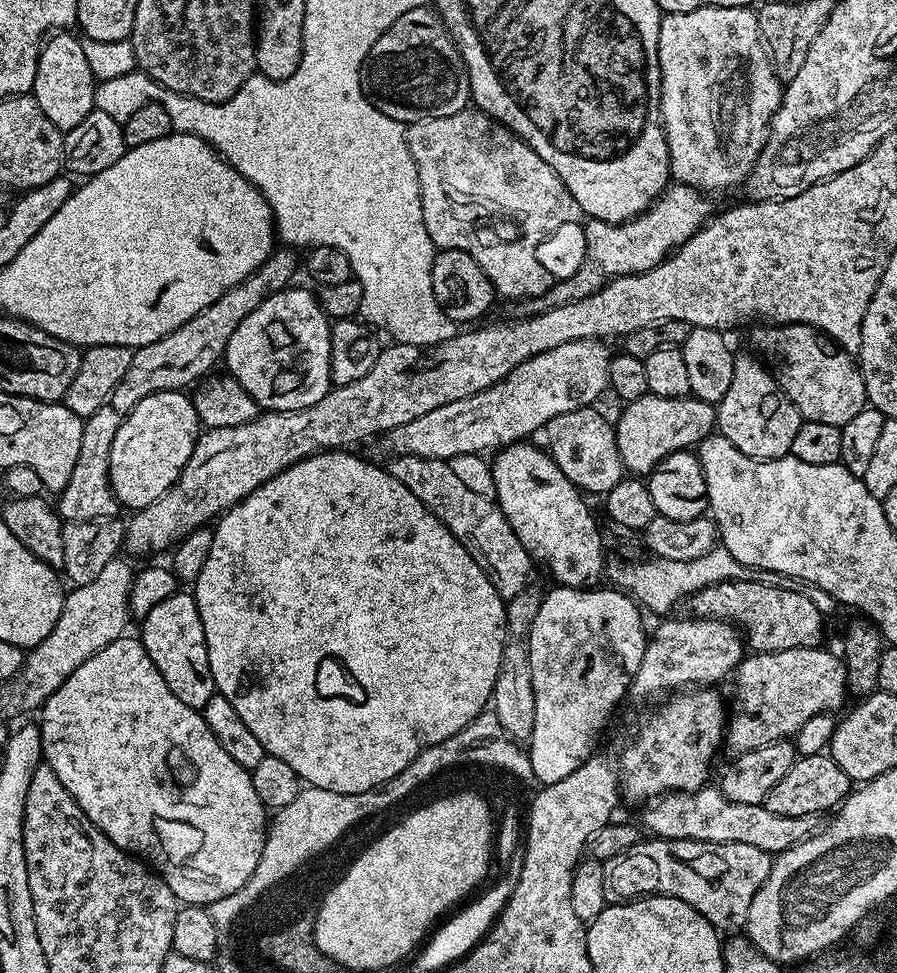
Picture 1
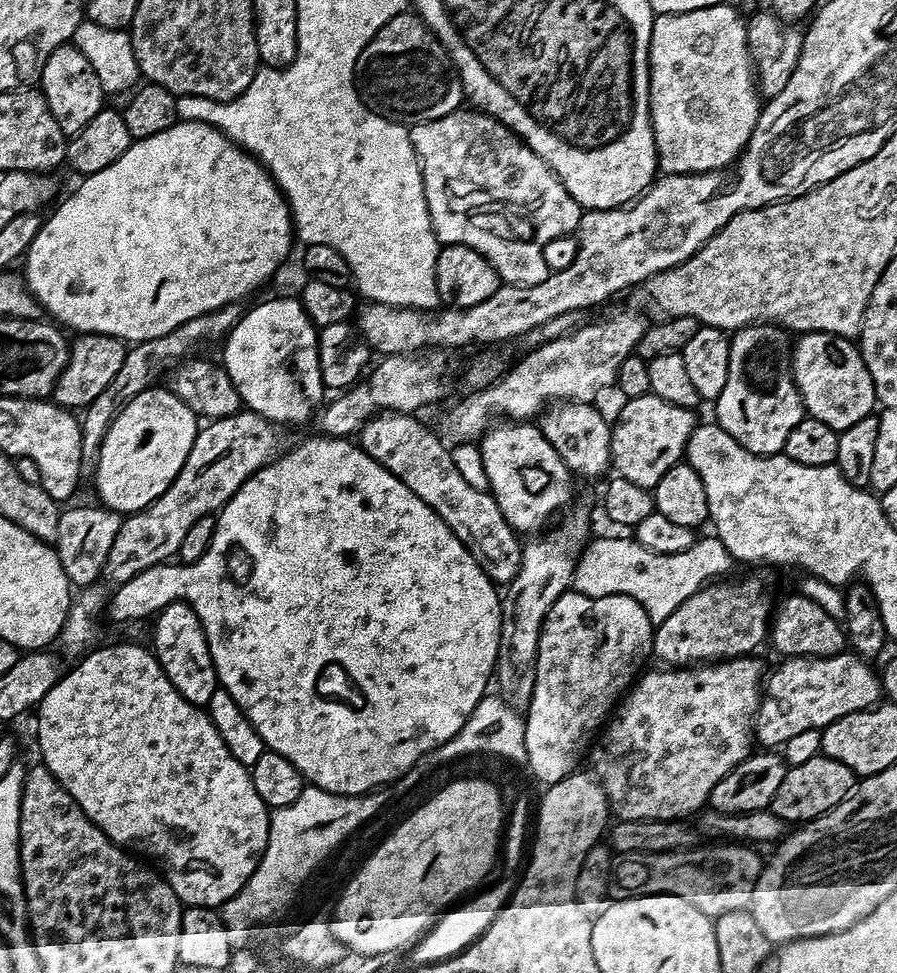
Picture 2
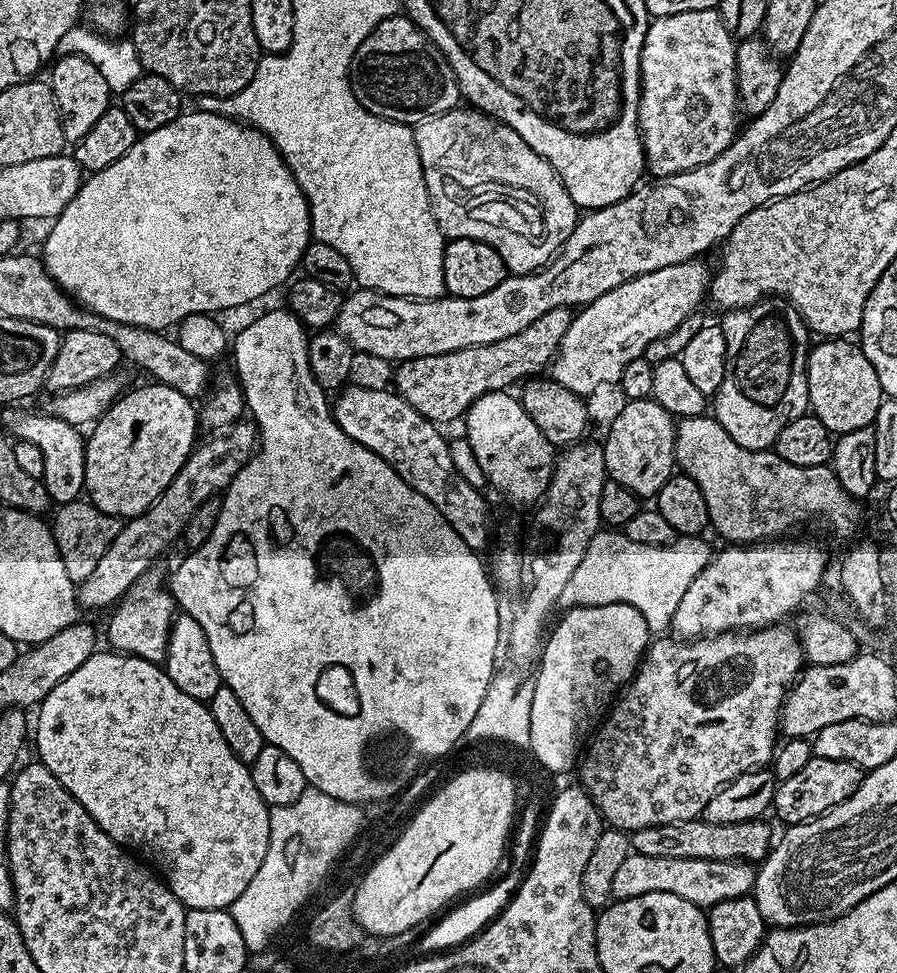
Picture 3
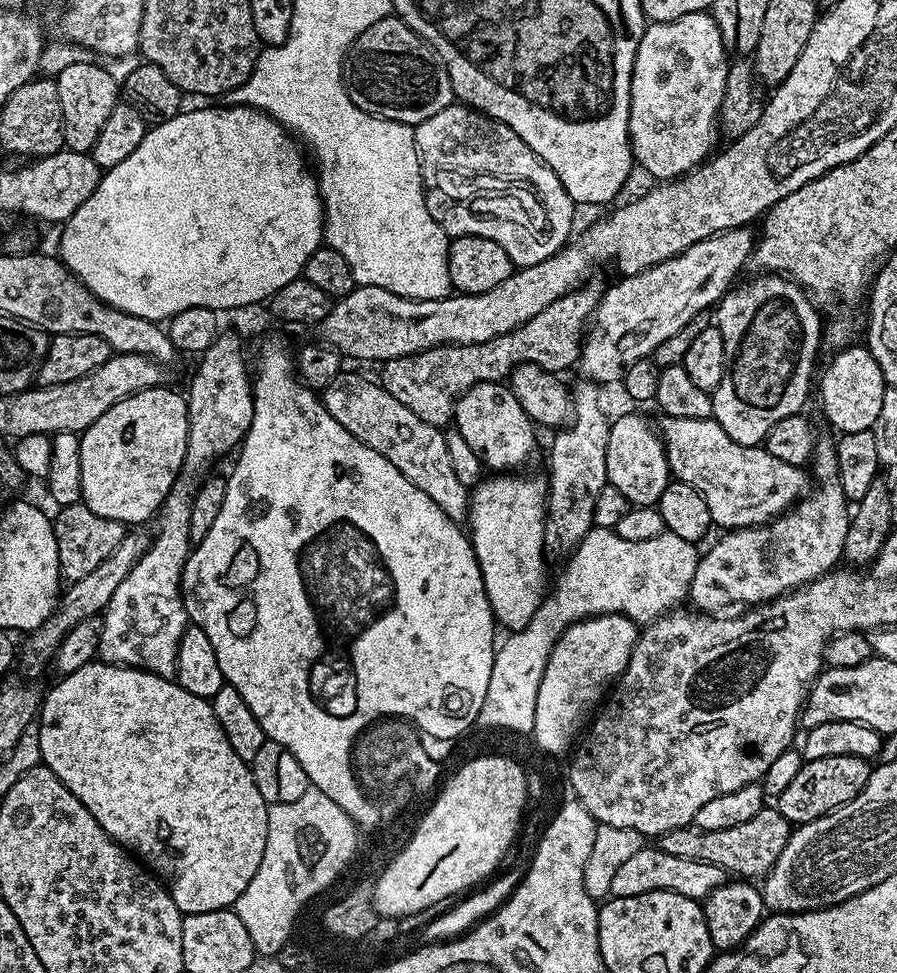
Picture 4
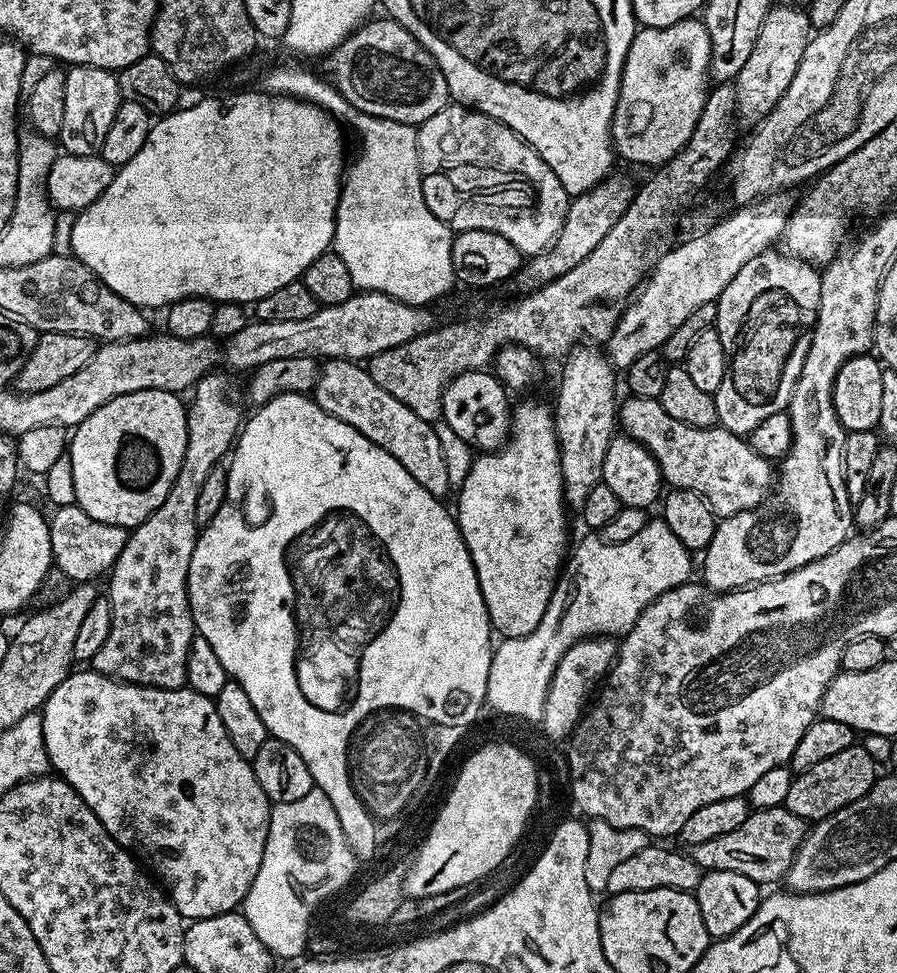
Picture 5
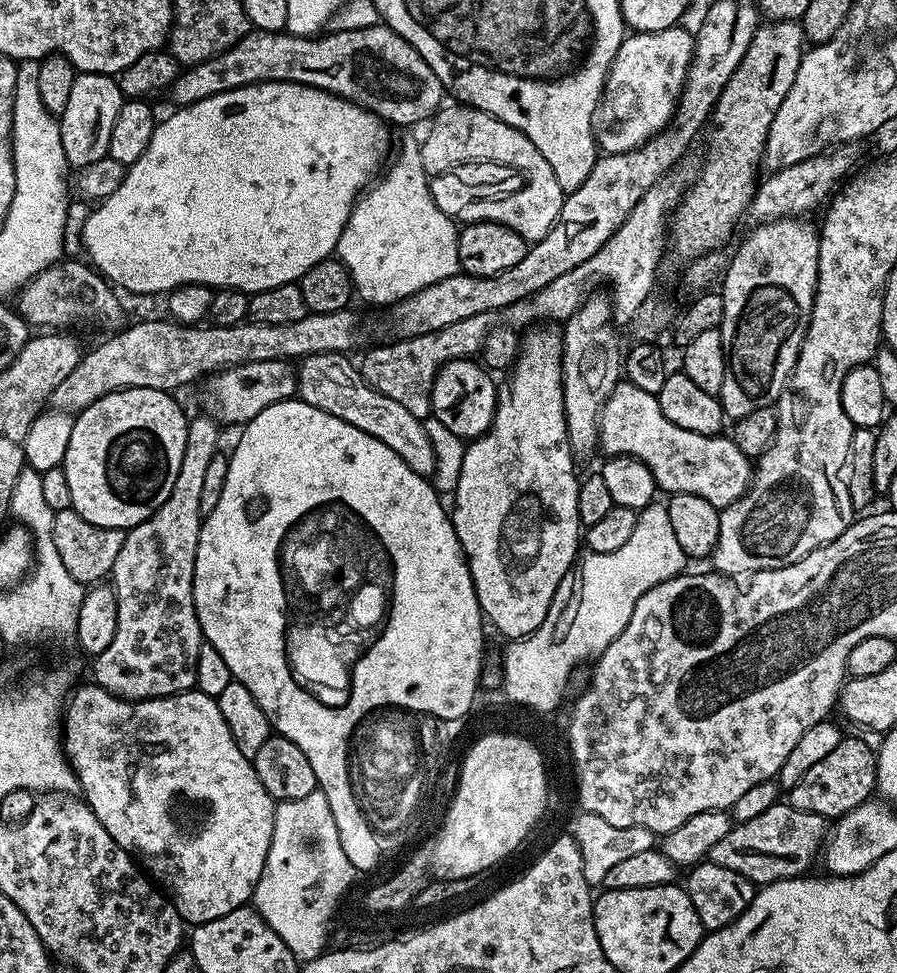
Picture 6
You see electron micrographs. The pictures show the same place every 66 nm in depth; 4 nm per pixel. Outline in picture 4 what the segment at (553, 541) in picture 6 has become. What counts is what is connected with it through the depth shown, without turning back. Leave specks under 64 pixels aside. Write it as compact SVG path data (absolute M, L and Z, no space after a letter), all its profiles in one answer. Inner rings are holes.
M492 474L481 479L471 489L468 501L467 527L470 529L472 549L482 574L486 598L492 607L493 617L501 629L525 628L534 618L540 601L546 595L544 588L544 519L548 506L548 482L540 476L512 476L516 474Z

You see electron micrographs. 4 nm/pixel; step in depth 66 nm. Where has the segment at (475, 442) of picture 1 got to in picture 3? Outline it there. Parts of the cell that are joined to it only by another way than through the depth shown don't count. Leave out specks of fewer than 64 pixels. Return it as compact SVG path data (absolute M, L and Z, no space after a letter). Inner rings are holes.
M697 258L674 266L662 266L662 270L654 270L630 282L622 282L622 286L614 286L614 290L606 290L602 298L594 298L594 302L583 305L573 315L560 348L552 357L551 379L557 380L562 386L566 386L566 390L581 398L588 397L594 386L602 382L619 381L622 370L626 370L626 362L634 362L634 358L643 356L646 346L650 346L654 338L670 334L670 330L674 330L678 322L682 322L691 312L701 307L700 303L706 300L710 292L710 268L708 272L704 262Z

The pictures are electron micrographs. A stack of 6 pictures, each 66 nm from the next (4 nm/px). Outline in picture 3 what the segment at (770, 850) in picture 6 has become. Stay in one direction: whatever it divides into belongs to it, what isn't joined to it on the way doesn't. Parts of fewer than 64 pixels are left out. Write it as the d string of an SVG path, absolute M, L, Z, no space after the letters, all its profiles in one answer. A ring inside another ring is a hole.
M702 818L666 822L646 826L631 833L630 848L635 855L646 858L706 858L707 860L747 860L763 862L774 843L774 832L764 825L763 819L719 824Z

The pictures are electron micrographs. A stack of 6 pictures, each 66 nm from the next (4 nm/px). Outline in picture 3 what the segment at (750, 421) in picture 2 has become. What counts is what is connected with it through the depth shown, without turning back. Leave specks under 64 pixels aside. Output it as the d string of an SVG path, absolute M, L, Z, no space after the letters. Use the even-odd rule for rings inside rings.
M765 298L750 308L734 308L723 313L722 327L726 338L726 374L714 397L714 418L738 446L755 452L771 449L778 434L794 418L809 411L808 354L810 329L797 308L784 298Z

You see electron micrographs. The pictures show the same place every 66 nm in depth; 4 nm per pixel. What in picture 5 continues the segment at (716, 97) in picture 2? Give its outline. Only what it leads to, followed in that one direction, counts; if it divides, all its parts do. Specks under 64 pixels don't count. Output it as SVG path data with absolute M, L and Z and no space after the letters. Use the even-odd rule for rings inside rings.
M685 18L674 26L665 28L641 27L628 51L628 57L620 79L620 93L616 113L612 119L612 139L617 153L620 152L632 164L659 166L673 160L690 142L698 126L698 118L704 109L706 87L704 76L709 75L712 61L710 34L703 19Z

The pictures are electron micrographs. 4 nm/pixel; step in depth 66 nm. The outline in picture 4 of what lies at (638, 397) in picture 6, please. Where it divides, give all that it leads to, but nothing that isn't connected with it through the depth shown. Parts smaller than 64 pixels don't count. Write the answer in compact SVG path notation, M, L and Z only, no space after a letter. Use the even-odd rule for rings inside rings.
M661 415L659 419L658 431L664 441L669 473L694 486L698 494L706 498L713 525L720 527L721 524L721 529L731 530L751 521L748 519L759 508L764 508L765 521L775 520L780 513L793 507L805 491L803 467L774 458L767 447L751 448L734 442L715 418L699 420Z

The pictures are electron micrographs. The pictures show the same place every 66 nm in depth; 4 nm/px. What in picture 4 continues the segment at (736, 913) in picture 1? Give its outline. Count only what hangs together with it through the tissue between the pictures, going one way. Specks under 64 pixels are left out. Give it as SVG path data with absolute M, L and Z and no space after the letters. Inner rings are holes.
M645 846L633 854L615 873L610 890L612 896L633 896L647 892L677 892L700 902L709 896L718 886L726 883L726 873L718 866L706 862L694 862L694 858L677 858L675 854L666 854L659 846Z

